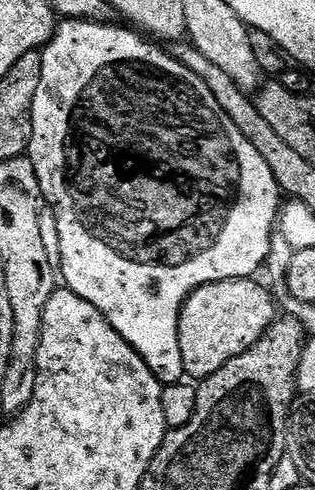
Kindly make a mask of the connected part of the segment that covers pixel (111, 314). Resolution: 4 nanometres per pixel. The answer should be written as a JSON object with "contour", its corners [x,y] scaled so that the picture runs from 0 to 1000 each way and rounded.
{"contour":[[[248,47],[232,55],[210,55],[200,63],[175,65],[168,84],[143,94],[140,116],[149,127],[159,124],[171,135],[143,143],[140,155],[130,161],[127,194],[114,196],[105,204],[102,220],[102,253],[92,257],[92,290],[89,290],[89,324],[108,337],[114,349],[114,365],[133,384],[133,398],[149,420],[159,418],[171,424],[171,451],[184,457],[184,508],[197,514],[197,533],[190,524],[190,565],[210,571],[210,582],[225,600],[254,610],[267,610],[279,618],[292,618],[292,627],[305,627],[305,635],[317,635],[337,645],[340,659],[375,678],[381,686],[435,716],[438,722],[457,733],[457,741],[479,757],[502,767],[502,776],[514,780],[517,788],[562,786],[594,767],[584,733],[575,729],[575,708],[565,698],[565,663],[568,649],[584,637],[584,624],[594,620],[597,610],[590,604],[600,598],[625,600],[632,594],[651,592],[670,578],[692,582],[714,580],[711,573],[737,573],[733,578],[756,578],[800,561],[816,563],[829,555],[844,529],[860,512],[860,488],[876,473],[876,461],[889,443],[889,416],[883,418],[883,402],[889,404],[889,388],[876,365],[863,357],[863,349],[851,341],[851,333],[838,333],[838,324],[813,300],[800,300],[794,288],[775,276],[762,276],[762,267],[737,251],[730,237],[711,224],[692,220],[686,202],[670,198],[663,190],[644,186],[625,171],[600,173],[590,165],[575,165],[565,155],[575,153],[581,135],[559,133],[540,118],[511,108],[473,82],[454,80],[435,65],[416,63],[410,57],[371,59],[362,51],[337,51],[340,47]]]}

